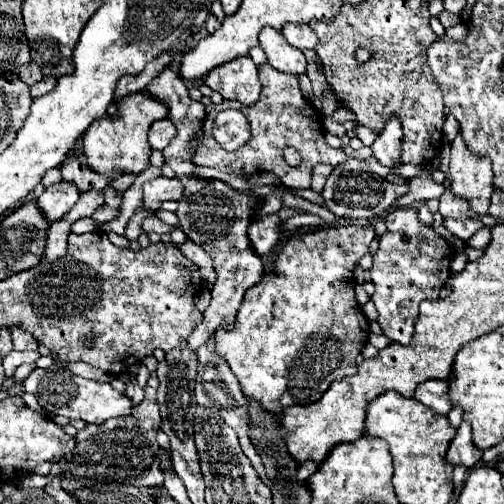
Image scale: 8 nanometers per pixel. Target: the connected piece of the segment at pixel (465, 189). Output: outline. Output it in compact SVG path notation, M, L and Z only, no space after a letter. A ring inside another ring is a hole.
M460 134L450 142L450 180L450 190L466 198L472 210L478 214L488 212L490 196L494 192L492 162L472 154Z

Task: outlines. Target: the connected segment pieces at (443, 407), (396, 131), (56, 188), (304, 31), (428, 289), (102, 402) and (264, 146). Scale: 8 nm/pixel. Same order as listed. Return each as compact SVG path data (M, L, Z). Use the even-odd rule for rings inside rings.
M432 380L432 382L422 382L416 388L414 398L422 402L424 406L432 408L436 414L448 414L450 412L450 402L448 402L448 382L446 380Z
M392 116L388 118L388 122L384 124L384 130L378 134L378 138L372 144L374 158L388 168L400 166L398 162L400 146L402 146L402 124L396 116Z
M58 182L44 190L44 194L38 198L38 206L44 210L44 216L48 222L60 220L80 198L80 190L72 186L72 182Z
M288 24L288 26L284 26L284 32L282 34L298 50L312 50L316 46L316 34L308 26Z
M412 206L394 208L386 216L386 232L380 236L380 248L374 256L370 270L376 292L372 302L378 310L378 324L384 334L398 344L408 344L412 338L412 326L418 320L418 306L422 300L436 300L440 288L450 276L452 248L432 226L418 220L418 210Z
M52 364L46 370L36 368L24 380L24 390L34 394L38 398L40 406L48 414L62 414L66 418L80 418L86 424L102 424L108 418L128 416L132 412L132 400L126 394L120 394L110 384L102 384L102 382L94 382L94 380L74 376L70 370L58 368L56 364Z
M270 64L258 66L258 76L260 76L262 92L260 92L260 98L258 98L256 104L244 106L244 104L234 102L234 100L224 100L222 104L212 108L212 112L206 116L204 140L198 146L196 154L192 156L192 162L196 166L212 166L212 168L228 174L252 176L252 174L260 174L260 172L272 172L288 188L294 188L294 190L310 188L310 176L312 176L312 168L316 164L338 166L340 162L346 160L346 154L344 154L342 148L330 148L326 144L324 130L322 130L322 116L312 106L312 102L308 98L304 98L304 94L300 92L298 76L280 74ZM228 108L240 110L248 118L250 130L252 130L252 136L250 136L248 144L238 148L232 154L224 150L224 148L220 148L220 144L210 134L210 128L214 124L216 114L220 110L228 110ZM288 146L296 148L300 152L300 156L302 156L302 164L298 168L292 168L292 166L288 166L284 162L284 148L288 148Z

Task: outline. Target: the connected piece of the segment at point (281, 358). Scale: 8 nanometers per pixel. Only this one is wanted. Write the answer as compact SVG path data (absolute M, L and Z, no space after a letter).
M328 226L302 236L290 236L280 248L272 270L252 286L242 300L232 330L216 332L216 350L236 374L242 392L258 400L270 412L288 406L304 406L322 398L334 380L356 374L356 356L368 342L368 320L354 298L354 266L368 252L376 232L372 226Z

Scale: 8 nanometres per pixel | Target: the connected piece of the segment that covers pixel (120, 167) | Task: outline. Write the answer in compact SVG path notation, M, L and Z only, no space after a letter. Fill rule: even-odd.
M148 92L130 94L128 98L120 98L120 102L114 104L118 108L116 116L98 118L96 124L92 124L82 136L86 164L92 166L94 172L106 174L112 180L122 174L140 174L148 168L148 158L152 154L152 148L148 146L148 130L156 120L168 116L168 106Z

